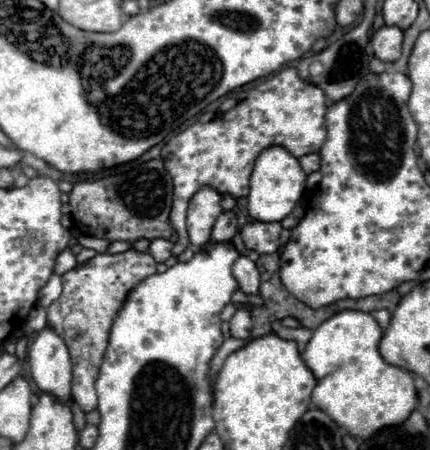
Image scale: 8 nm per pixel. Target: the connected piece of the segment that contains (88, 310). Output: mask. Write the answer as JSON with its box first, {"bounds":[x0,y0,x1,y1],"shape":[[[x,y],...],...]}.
{"bounds":[47,250,157,412],"shape":[[[127,250],[121,254],[97,254],[85,264],[75,266],[73,270],[61,276],[63,292],[61,296],[47,308],[49,328],[53,328],[69,348],[73,362],[73,400],[81,406],[83,412],[91,412],[97,408],[95,380],[97,368],[101,364],[101,356],[107,348],[109,328],[113,324],[113,316],[119,312],[125,302],[127,292],[147,276],[157,272],[157,262],[149,252]]]}

